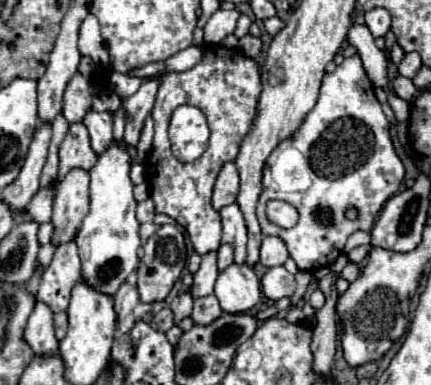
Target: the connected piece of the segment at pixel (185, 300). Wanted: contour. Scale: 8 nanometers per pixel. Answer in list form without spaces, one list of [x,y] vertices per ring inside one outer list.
[[[190,293],[178,295],[178,297],[170,303],[170,309],[172,309],[172,313],[174,313],[174,325],[178,325],[184,317],[190,317],[190,313],[192,313],[192,295],[190,295]]]

